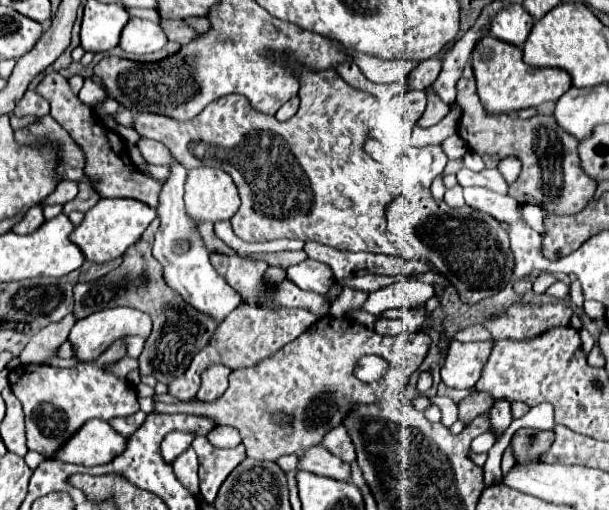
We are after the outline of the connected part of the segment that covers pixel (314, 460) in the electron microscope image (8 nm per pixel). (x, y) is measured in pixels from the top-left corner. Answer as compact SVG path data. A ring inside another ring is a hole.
M321 445L309 447L303 453L299 453L299 469L315 473L315 475L331 477L331 479L341 479L341 481L349 479L349 465L333 457Z

